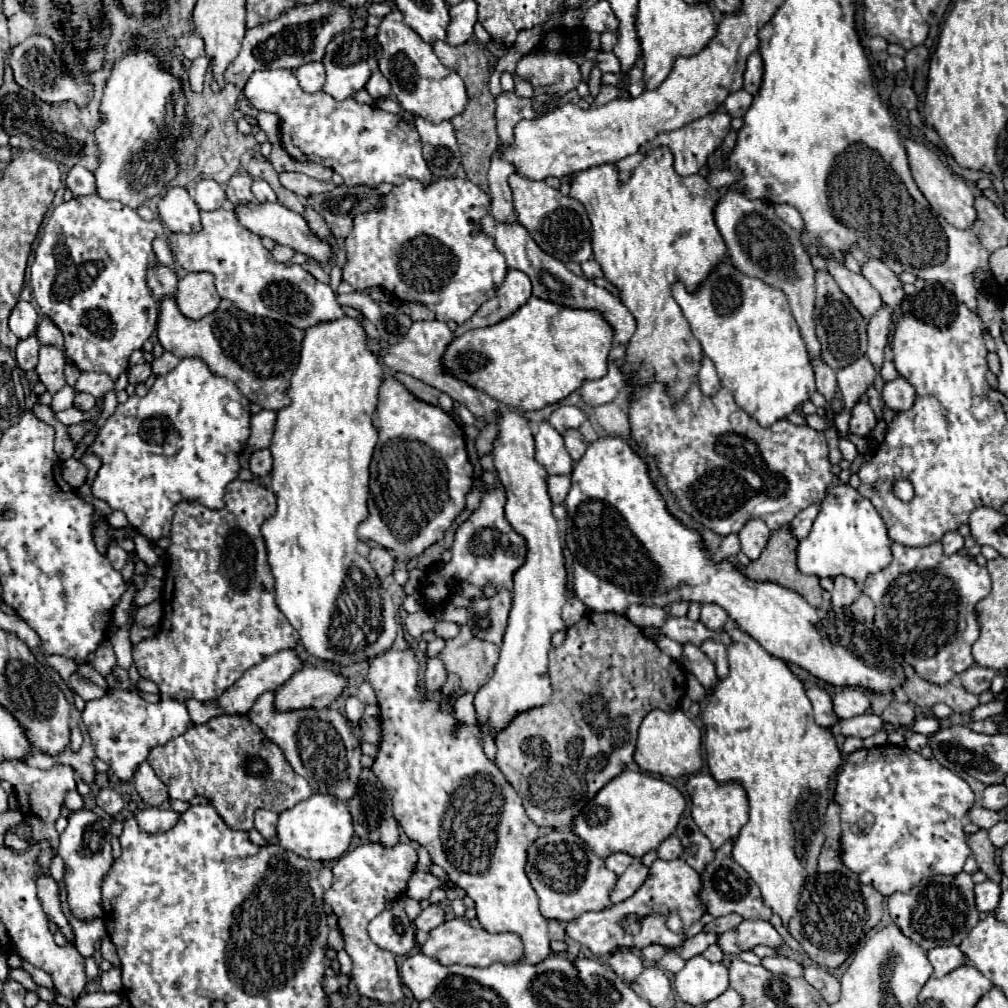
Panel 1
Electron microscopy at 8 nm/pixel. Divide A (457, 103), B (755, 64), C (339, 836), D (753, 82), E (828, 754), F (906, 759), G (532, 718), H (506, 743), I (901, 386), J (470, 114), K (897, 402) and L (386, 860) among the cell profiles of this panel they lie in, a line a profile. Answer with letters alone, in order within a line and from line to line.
A
B D
C
E
F
G H
I K
J
L

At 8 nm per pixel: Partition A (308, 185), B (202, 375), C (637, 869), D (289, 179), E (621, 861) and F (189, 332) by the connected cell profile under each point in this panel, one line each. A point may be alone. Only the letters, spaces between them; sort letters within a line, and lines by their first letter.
A D
B
C
E
F

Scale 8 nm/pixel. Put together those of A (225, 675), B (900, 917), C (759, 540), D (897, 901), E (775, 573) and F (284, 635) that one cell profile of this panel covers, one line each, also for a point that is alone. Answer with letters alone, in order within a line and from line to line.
A F
B D
C
E

